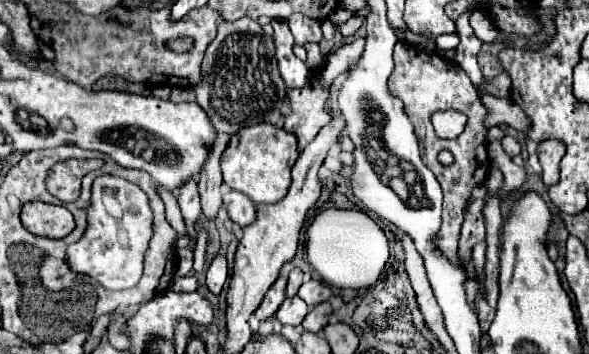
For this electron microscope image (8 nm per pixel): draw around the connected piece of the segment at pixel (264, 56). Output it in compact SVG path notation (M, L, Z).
M249 18L219 24L215 40L205 50L201 68L203 68L203 78L201 84L197 84L195 94L199 106L209 114L217 130L217 144L213 144L213 156L209 156L209 164L205 164L199 176L199 198L205 218L215 220L221 208L221 184L223 184L219 170L221 152L229 144L231 136L243 128L243 122L245 126L259 122L269 122L277 126L279 122L283 122L281 104L285 100L287 86L277 68L273 38L265 34L255 20Z

